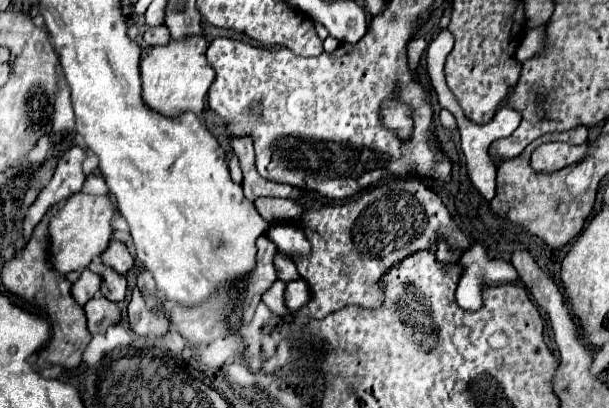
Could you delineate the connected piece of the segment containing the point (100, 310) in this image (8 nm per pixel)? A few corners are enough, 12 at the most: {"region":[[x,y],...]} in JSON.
{"region":[[102,295],[84,305],[90,333],[106,333],[120,321],[116,303]]}

